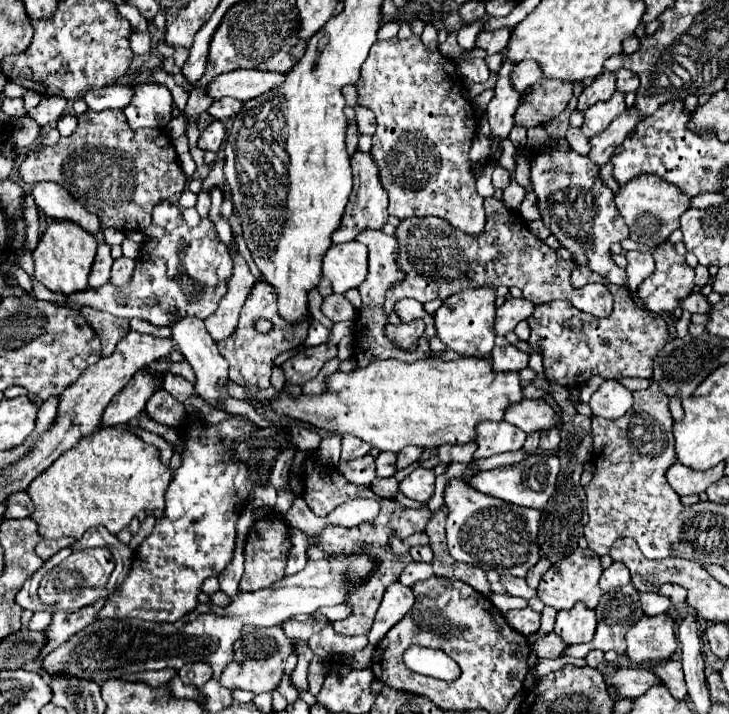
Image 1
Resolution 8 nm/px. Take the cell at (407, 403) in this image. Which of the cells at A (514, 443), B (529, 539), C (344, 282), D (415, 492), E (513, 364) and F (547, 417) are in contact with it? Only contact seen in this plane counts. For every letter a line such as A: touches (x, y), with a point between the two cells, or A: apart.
A: touches (485, 420)
B: apart
C: apart
D: apart
E: touches (500, 371)
F: touches (509, 406)

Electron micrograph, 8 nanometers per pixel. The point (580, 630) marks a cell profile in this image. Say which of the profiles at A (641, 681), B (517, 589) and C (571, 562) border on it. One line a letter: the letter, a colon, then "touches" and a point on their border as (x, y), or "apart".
A: apart
B: apart
C: touches (575, 604)

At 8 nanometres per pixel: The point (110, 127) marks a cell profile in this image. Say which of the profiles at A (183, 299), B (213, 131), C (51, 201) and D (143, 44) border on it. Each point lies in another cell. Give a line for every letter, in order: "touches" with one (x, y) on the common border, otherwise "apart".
A: touches (153, 208)
B: apart
C: touches (75, 199)
D: apart

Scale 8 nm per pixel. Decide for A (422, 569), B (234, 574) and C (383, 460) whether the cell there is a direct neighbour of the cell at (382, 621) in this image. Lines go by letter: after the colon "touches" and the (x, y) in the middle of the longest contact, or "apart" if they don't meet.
A: touches (403, 584)
B: apart
C: apart

